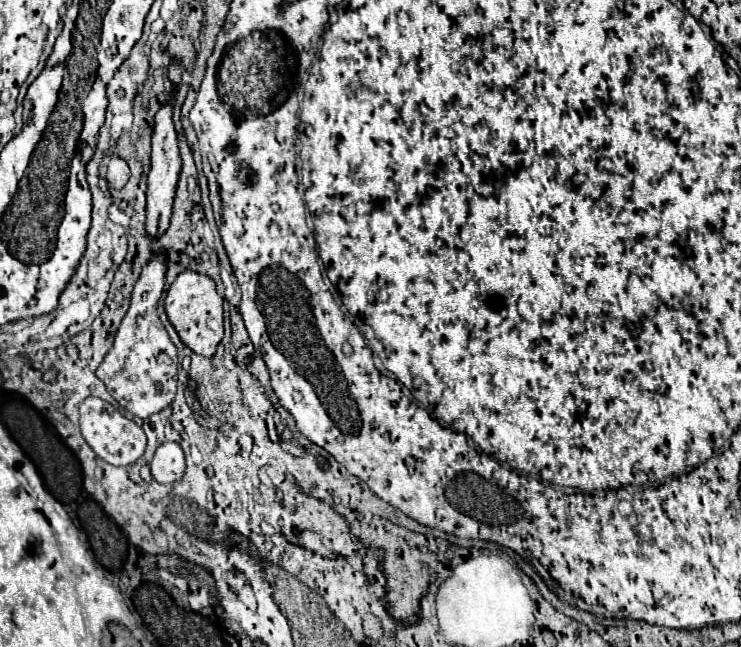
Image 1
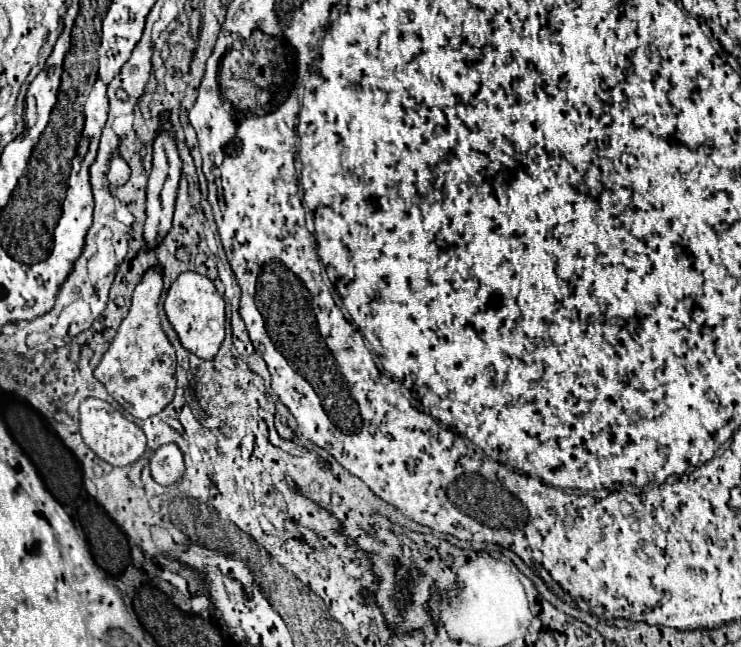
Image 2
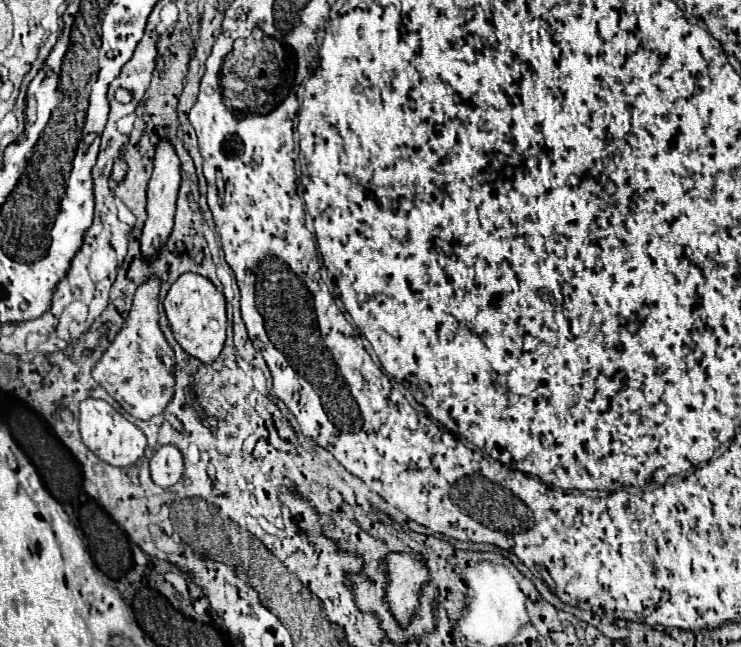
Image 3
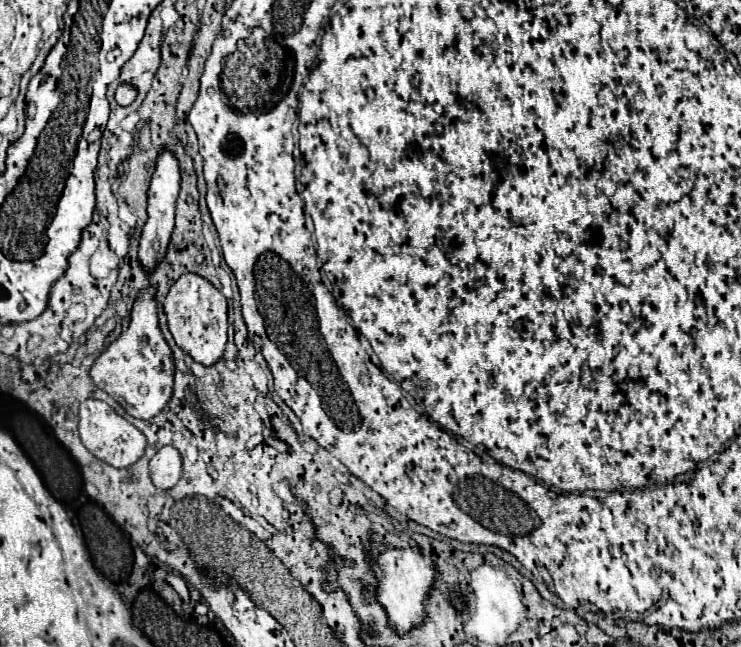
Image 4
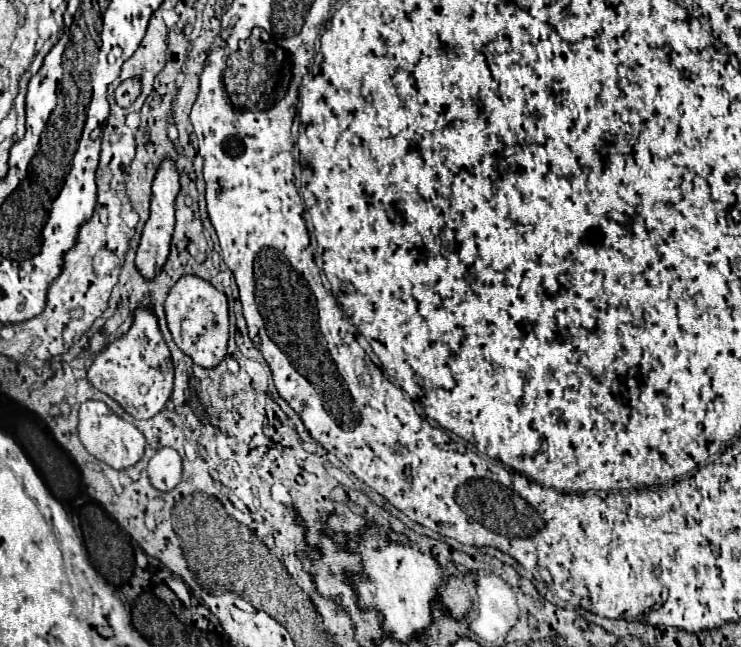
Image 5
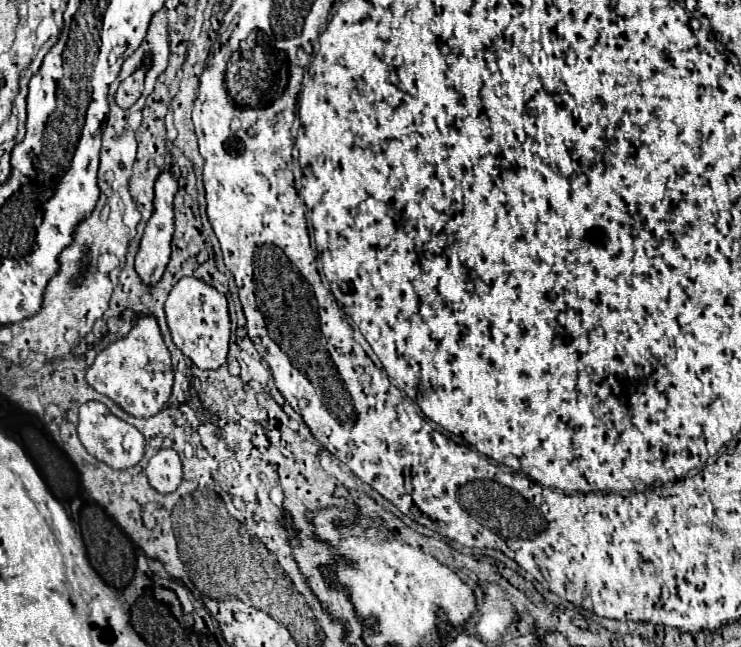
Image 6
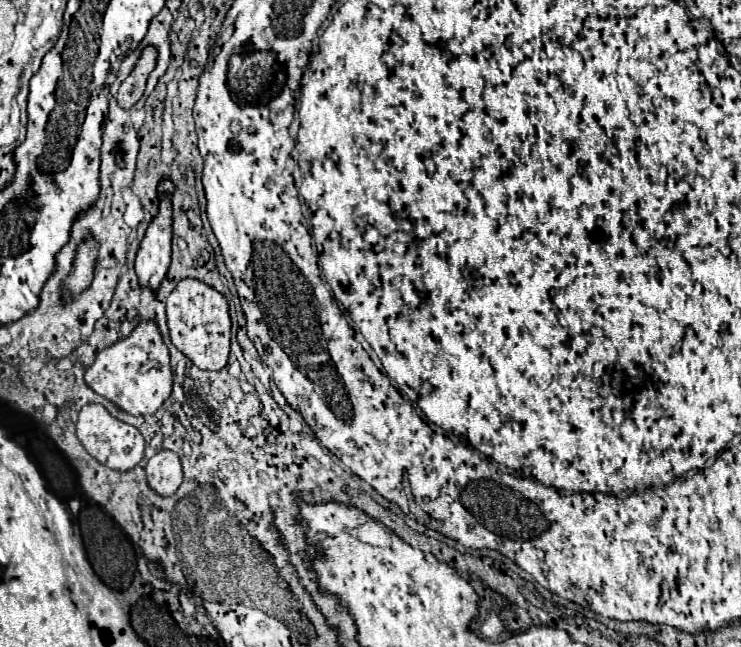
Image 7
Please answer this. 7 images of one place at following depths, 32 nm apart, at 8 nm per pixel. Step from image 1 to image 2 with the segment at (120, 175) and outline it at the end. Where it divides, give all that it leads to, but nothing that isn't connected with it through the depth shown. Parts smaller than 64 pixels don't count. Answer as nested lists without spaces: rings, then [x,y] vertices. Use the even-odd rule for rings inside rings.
[[[114,156],[110,162],[110,170],[108,170],[108,182],[112,186],[122,186],[128,180],[128,174],[130,174],[128,164],[120,156]]]

